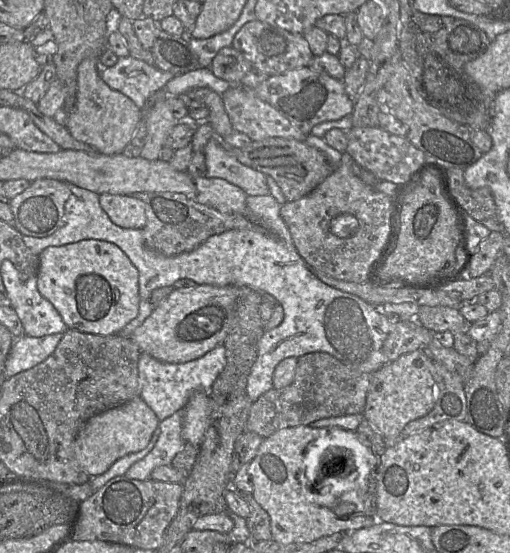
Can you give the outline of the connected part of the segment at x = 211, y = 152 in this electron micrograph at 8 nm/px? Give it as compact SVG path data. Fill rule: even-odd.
M212 137L204 147L206 162L205 176L208 178L222 178L229 183L241 188L248 196L244 215L255 224L255 230L232 229L220 234L210 236L205 242L194 250L175 256L165 256L148 249L143 242L142 229L124 228L114 224L99 203L99 194L69 184L71 194L66 200L62 225L51 235L34 237L23 235L25 245L35 254L40 254L49 246L62 246L83 239L101 239L116 244L130 259L138 270L139 311L138 315L130 321L118 334L130 336L144 320L152 313L153 307L149 297L154 289L172 286L178 279L190 279L197 285L215 286L247 286L258 292L267 293L274 297L282 306L283 321L275 328L265 330L258 343L257 358L249 372L246 384L246 393L251 402L255 402L262 394L273 388L273 374L280 361L289 357L300 357L308 353L326 352L344 365L360 372L372 374L384 366L386 359L382 353L382 345L393 326L399 320L408 318L394 318L386 316L376 308L359 297L340 291L321 282L305 264L297 253L291 234L280 216L281 205L269 194L266 175L239 162L224 148L224 143L217 137Z

